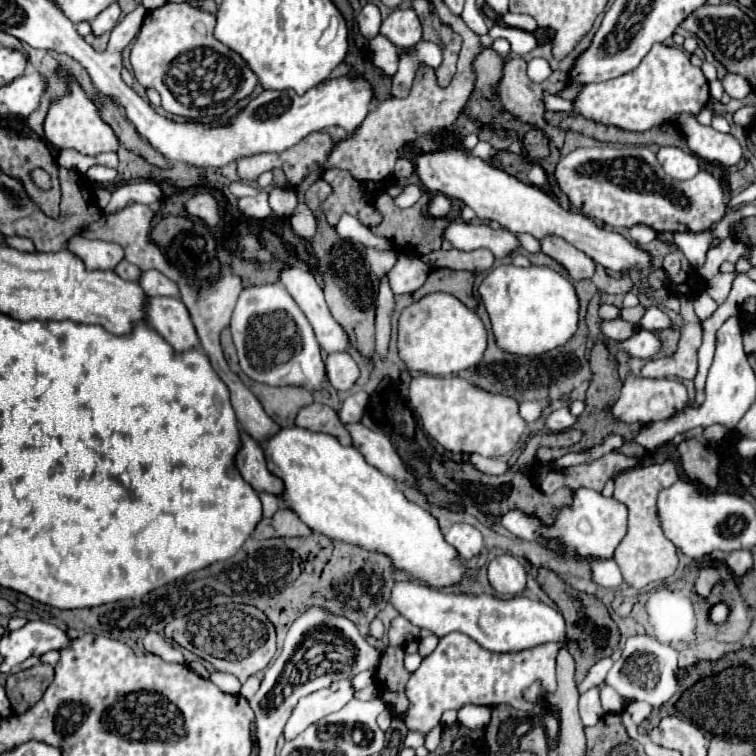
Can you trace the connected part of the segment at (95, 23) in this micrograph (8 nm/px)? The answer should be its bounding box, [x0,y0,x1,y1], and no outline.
[92,4,120,36]

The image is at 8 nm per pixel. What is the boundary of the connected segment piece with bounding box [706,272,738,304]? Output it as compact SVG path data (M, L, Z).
M718 272L718 274L706 284L708 294L710 294L718 304L722 304L722 302L726 300L726 296L728 296L728 292L730 292L732 282L734 282L736 276L738 276L738 272L728 272L728 274Z

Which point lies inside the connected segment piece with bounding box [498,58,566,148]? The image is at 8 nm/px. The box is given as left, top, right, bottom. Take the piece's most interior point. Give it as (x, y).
(521, 97)

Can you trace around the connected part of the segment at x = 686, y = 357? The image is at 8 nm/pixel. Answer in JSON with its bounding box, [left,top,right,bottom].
[642,296,702,380]

